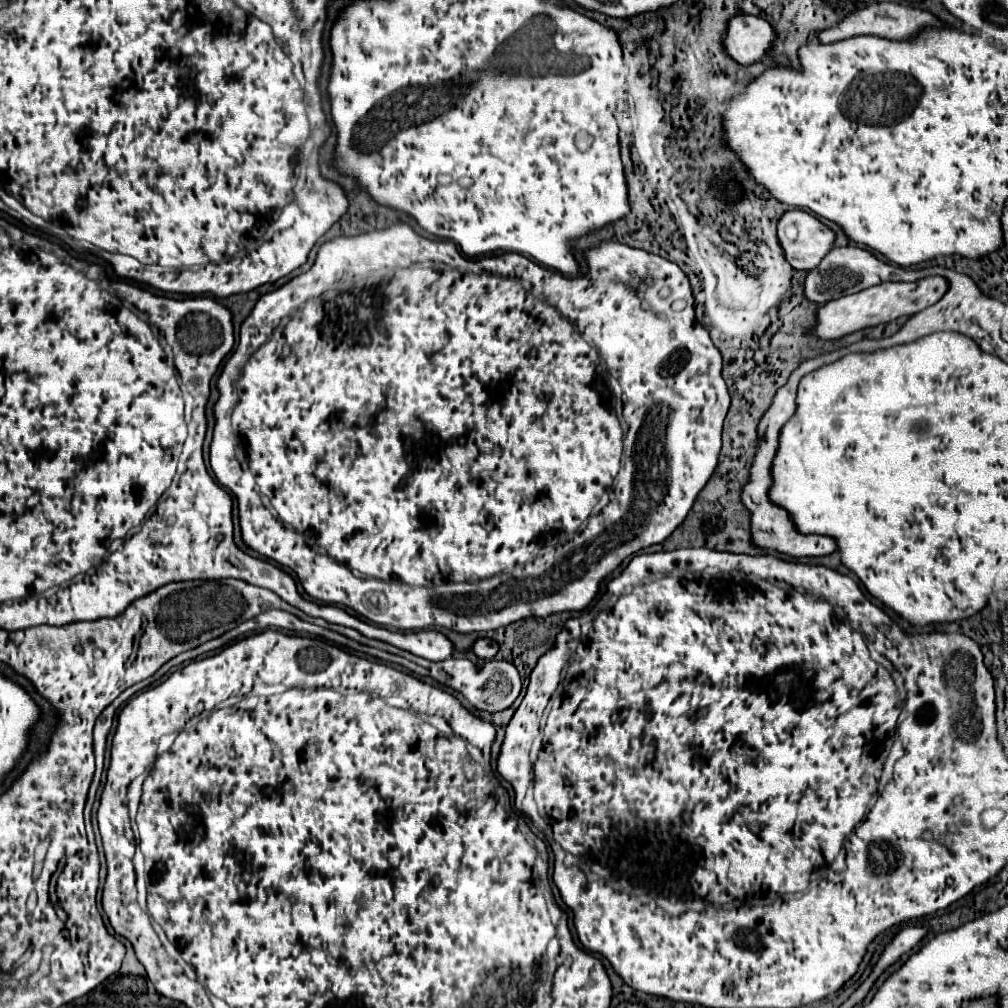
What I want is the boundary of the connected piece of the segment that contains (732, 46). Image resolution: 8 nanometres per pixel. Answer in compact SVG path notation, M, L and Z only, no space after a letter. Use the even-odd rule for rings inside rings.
M734 16L724 38L726 52L742 66L760 62L774 48L774 26L756 16Z

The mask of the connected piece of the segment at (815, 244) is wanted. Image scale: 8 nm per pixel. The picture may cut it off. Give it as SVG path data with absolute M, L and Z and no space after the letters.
M790 210L778 222L778 238L792 268L810 270L834 248L836 234L816 216L804 210Z

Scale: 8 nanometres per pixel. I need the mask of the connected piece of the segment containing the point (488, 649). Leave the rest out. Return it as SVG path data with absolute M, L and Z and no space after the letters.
M478 638L476 642L474 642L474 654L478 656L478 658L482 658L482 660L490 660L490 658L494 658L496 656L496 652L498 652L498 642L494 642L494 640L490 640L490 638Z

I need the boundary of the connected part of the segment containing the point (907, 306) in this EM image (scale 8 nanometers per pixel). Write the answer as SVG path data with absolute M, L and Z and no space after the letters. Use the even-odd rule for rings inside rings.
M928 276L928 278L916 280L916 282L884 282L884 284L872 286L872 288L866 288L858 294L838 298L838 300L832 300L826 306L822 306L818 310L818 326L816 326L814 334L824 340L836 340L850 332L856 332L856 330L892 322L900 316L912 316L912 314L936 304L944 296L946 290L948 290L948 280L940 278L940 276Z

